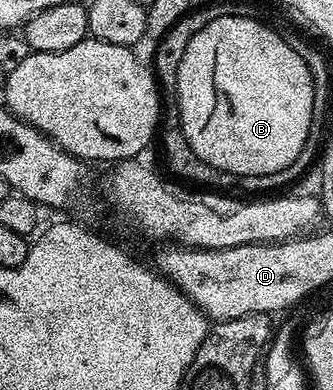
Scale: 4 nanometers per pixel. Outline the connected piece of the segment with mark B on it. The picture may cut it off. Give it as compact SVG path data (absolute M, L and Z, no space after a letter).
M214 17L203 20L202 26L192 35L188 42L188 47L184 47L184 59L180 59L178 64L178 74L176 75L176 106L178 105L177 124L182 127L184 139L188 139L188 147L204 159L212 167L220 171L228 171L232 175L272 175L284 171L304 151L304 147L310 142L310 134L314 129L314 84L312 75L308 71L308 63L296 55L296 51L290 46L289 40L285 36L281 37L274 29L269 29L262 21L257 21L254 17Z

